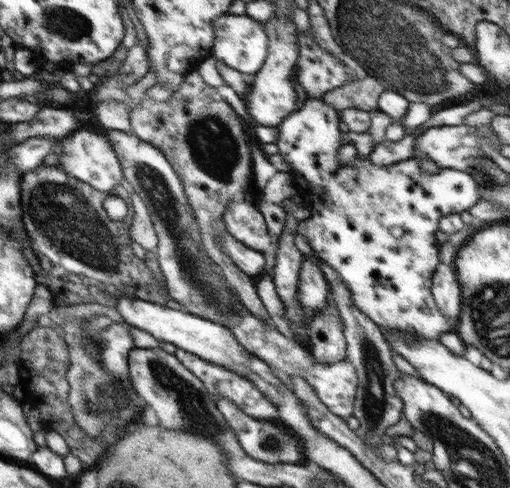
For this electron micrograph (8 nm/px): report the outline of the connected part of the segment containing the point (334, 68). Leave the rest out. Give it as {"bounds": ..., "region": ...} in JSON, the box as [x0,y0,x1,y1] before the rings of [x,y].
{"bounds":[296,29,354,97],"region":[[[311,29],[296,33],[298,43],[298,63],[296,63],[299,84],[307,97],[323,97],[325,93],[348,83],[354,78],[354,69],[342,63],[330,52],[322,50]]]}

